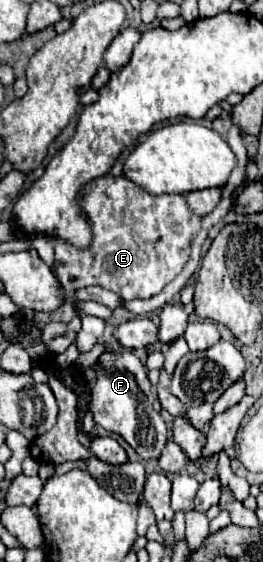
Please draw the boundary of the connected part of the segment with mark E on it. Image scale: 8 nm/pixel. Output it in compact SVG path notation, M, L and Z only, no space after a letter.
M107 174L87 182L77 194L77 202L87 218L87 224L91 226L93 240L87 248L77 248L61 238L55 240L53 272L65 290L101 286L119 294L123 300L149 300L183 270L191 254L191 242L201 230L201 218L193 214L183 196L151 196L123 176L115 178Z

